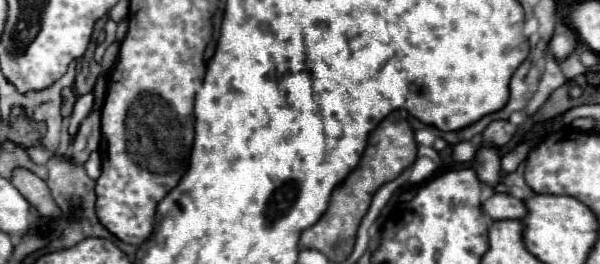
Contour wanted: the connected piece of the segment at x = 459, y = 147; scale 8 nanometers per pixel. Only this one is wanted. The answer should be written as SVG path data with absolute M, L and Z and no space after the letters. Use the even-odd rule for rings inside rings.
M458 142L454 146L452 156L454 156L456 162L470 162L474 158L474 154L476 154L476 146L472 142Z

